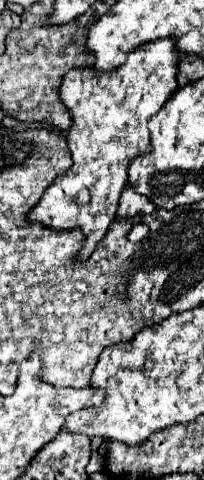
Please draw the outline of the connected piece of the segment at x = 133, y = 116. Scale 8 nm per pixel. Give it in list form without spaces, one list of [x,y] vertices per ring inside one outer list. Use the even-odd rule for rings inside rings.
[[[167,36],[159,38],[153,42],[147,42],[127,54],[125,64],[109,70],[109,72],[97,72],[95,68],[71,68],[67,76],[63,78],[61,84],[61,100],[69,108],[73,116],[73,124],[67,132],[67,144],[73,156],[73,166],[69,172],[59,176],[43,194],[39,204],[31,210],[29,220],[41,222],[45,226],[51,226],[55,230],[69,230],[69,228],[81,228],[83,234],[87,236],[77,260],[83,262],[91,256],[91,252],[97,248],[97,244],[105,238],[109,224],[117,216],[117,206],[119,206],[119,196],[127,184],[127,170],[129,164],[133,162],[135,156],[141,156],[151,150],[149,144],[149,130],[147,130],[147,120],[159,112],[159,108],[169,100],[169,96],[177,90],[177,72],[179,72],[179,48],[177,40]],[[81,188],[89,188],[91,200],[83,206],[77,204],[77,194]]]

